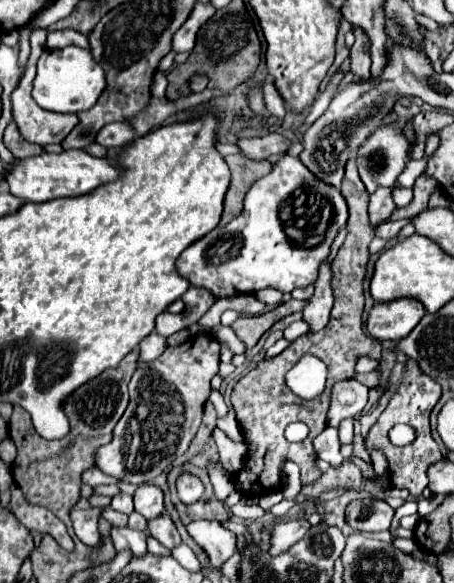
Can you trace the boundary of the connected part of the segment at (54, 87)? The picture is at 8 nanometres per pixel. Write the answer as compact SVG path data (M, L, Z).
M63 47L47 49L37 63L33 99L39 107L55 113L79 113L91 109L105 89L105 71L93 59L89 49Z

